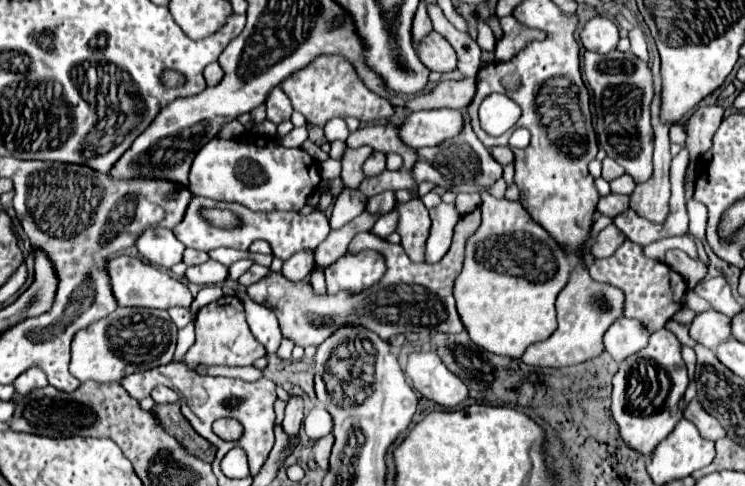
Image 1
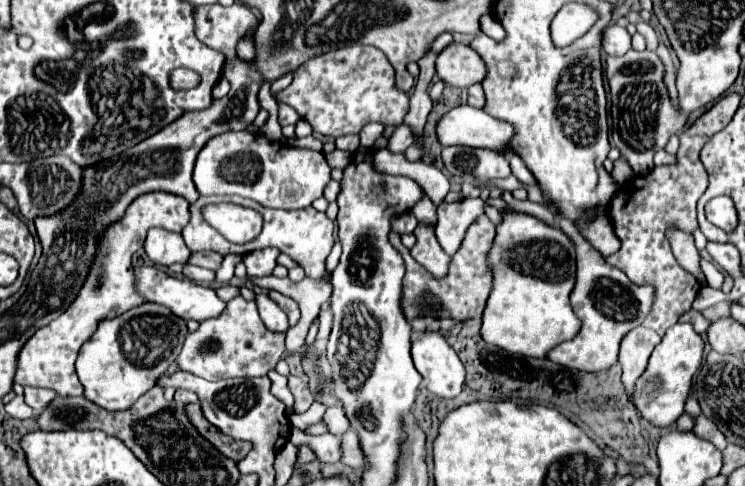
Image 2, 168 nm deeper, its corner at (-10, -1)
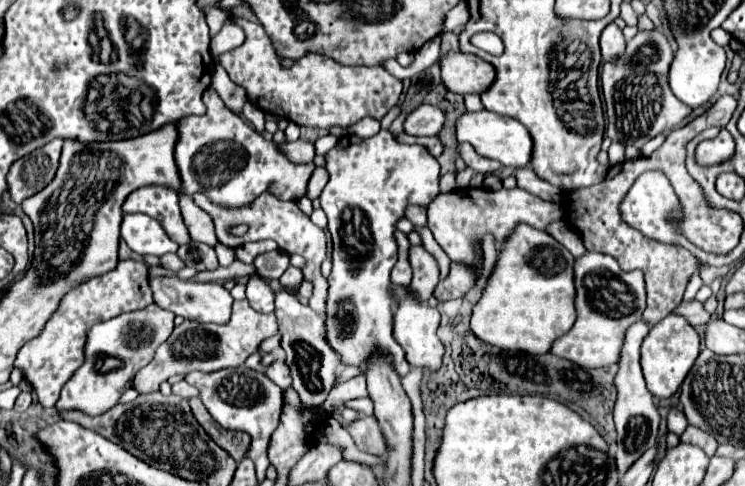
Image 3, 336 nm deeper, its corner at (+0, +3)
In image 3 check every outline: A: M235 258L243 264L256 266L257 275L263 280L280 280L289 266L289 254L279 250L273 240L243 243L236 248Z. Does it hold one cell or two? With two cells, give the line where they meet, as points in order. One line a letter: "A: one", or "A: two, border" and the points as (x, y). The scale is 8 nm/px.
A: two, border (278, 250), (262, 252), (253, 263)

